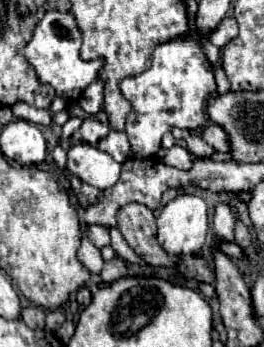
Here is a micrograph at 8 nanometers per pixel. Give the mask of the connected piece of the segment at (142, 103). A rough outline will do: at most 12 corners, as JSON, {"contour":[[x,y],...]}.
{"contour":[[197,34],[159,44],[121,82],[135,158],[199,130],[215,76]]}

